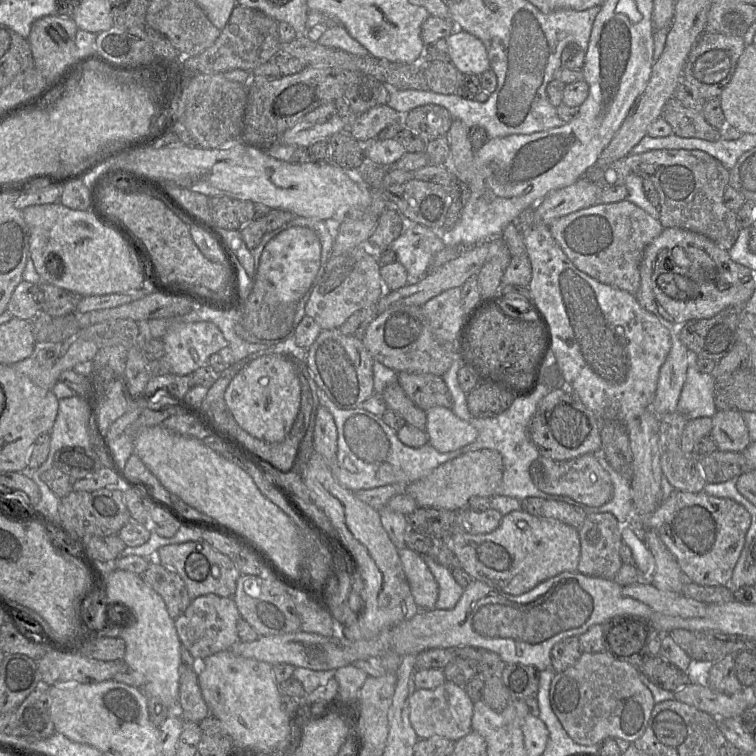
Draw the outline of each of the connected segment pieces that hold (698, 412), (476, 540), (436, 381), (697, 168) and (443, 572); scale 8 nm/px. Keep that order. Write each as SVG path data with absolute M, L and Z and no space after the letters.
M692 359L686 380L677 404L679 413L693 420L710 417L717 412L714 399L715 377L698 370L696 360Z
M522 508L504 515L498 528L487 534L451 534L459 568L474 580L503 593L521 595L562 572L578 572L580 539L576 528L554 519L534 516Z
M403 371L398 373L398 383L413 403L425 412L436 406L452 408L452 395L442 376Z
M651 150L629 154L607 166L594 166L584 177L606 188L624 184L631 174L649 179L654 184L660 197L658 219L664 228L683 228L702 234L727 251L735 244L740 231L737 212L724 203L730 170L716 158L701 150Z
M419 554L433 574L439 589L438 599L434 606L437 610L453 609L462 597L465 588L459 585L453 575L452 569L437 563L433 558L425 554Z

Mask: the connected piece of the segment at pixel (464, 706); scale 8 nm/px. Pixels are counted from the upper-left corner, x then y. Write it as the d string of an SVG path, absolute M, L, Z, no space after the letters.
M446 681L434 689L417 689L410 698L409 718L418 739L458 741L472 731L474 702L462 686Z

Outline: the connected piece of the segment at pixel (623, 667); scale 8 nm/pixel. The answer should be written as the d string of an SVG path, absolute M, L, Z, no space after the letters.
M605 652L583 653L572 667L556 673L550 687L550 703L553 712L573 741L587 746L596 745L605 738L634 742L644 734L655 707L653 695L641 681L638 668Z

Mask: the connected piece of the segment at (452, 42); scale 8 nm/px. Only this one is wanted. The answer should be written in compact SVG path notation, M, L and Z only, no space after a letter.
M456 28L445 38L450 62L464 75L481 75L490 69L486 48L476 36Z

